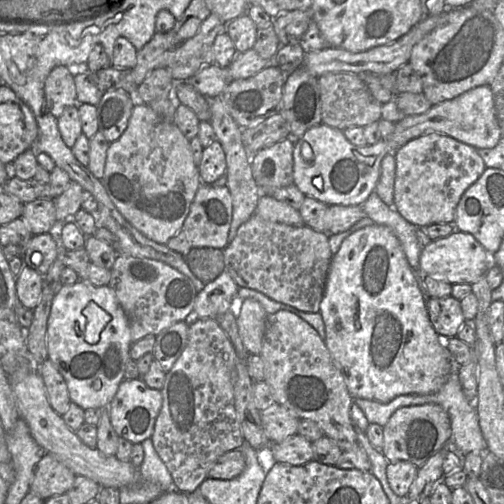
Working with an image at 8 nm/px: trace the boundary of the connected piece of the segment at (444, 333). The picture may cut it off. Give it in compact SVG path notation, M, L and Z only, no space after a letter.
M453 296L429 297L426 302L430 322L442 339L455 337L465 323L460 301Z

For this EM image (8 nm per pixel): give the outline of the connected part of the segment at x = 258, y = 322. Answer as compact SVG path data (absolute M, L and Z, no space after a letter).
M246 298L242 302L236 321L248 354L260 355L266 319L267 313L258 301Z

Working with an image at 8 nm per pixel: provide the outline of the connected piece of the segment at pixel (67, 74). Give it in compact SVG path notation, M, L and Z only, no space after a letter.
M55 67L47 76L44 94L49 112L58 118L65 108L78 105L74 82L75 68Z

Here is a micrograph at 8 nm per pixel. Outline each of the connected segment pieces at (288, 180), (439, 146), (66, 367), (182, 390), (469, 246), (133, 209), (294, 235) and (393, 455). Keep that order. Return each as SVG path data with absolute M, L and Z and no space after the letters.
M286 138L252 155L252 175L262 192L294 184L294 141Z
M435 132L410 140L394 153L394 158L393 207L417 228L438 223L454 225L461 196L486 169L483 159L473 146Z
M78 280L73 285L62 285L55 293L47 323L47 353L48 359L55 364L58 371L66 381L71 402L77 404L84 410L89 408L108 408L118 390L120 383L124 380L125 368L130 358L131 346L131 333L127 316L121 308L114 290L109 285L93 286L90 283Z
M216 319L190 321L186 346L166 373L160 390L162 407L151 436L177 491L198 492L216 460L244 442L234 405L236 362L235 349Z
M459 230L446 237L431 241L423 246L420 254L420 270L423 275L441 278L450 284L472 285L485 276L492 264L491 255L475 237Z
M137 101L123 134L110 143L102 184L123 217L147 238L165 244L182 230L191 203L202 181L194 163L190 141L172 120L163 118L149 105Z
M253 214L239 226L234 240L223 249L223 254L224 271L239 287L257 290L303 312L319 312L333 257L327 233L306 225L268 221Z
M437 404L408 406L397 409L383 427L381 453L388 462L409 461L418 468L445 447L451 439L451 423L448 413Z

